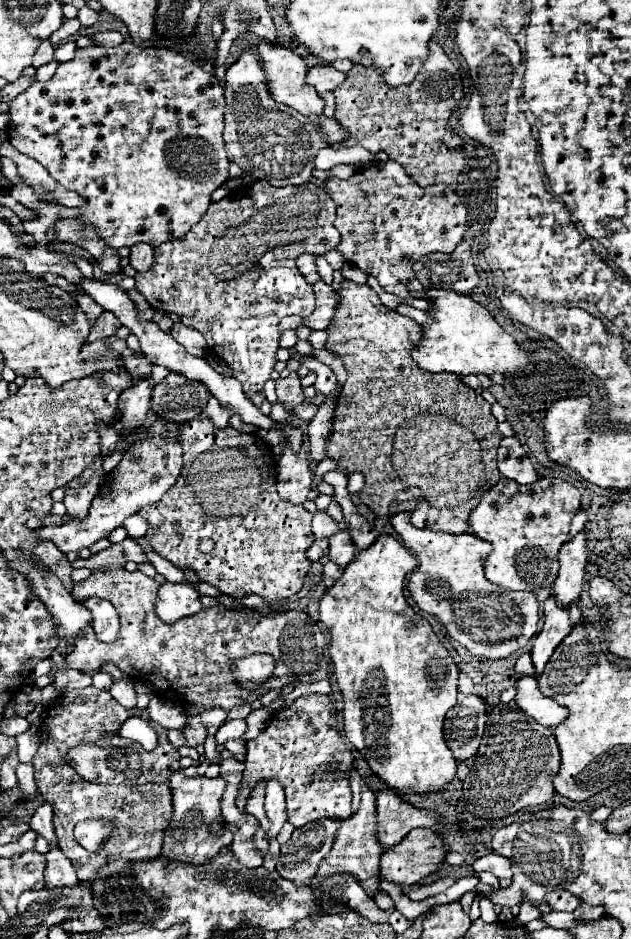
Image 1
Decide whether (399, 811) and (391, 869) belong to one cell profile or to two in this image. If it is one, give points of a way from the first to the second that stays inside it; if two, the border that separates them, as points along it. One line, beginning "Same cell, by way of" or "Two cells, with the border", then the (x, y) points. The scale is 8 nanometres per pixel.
Two cells, with the border (383, 851), (390, 850), (390, 848), (399, 844), (414, 828), (430, 827), (434, 829), (434, 832), (442, 834)

